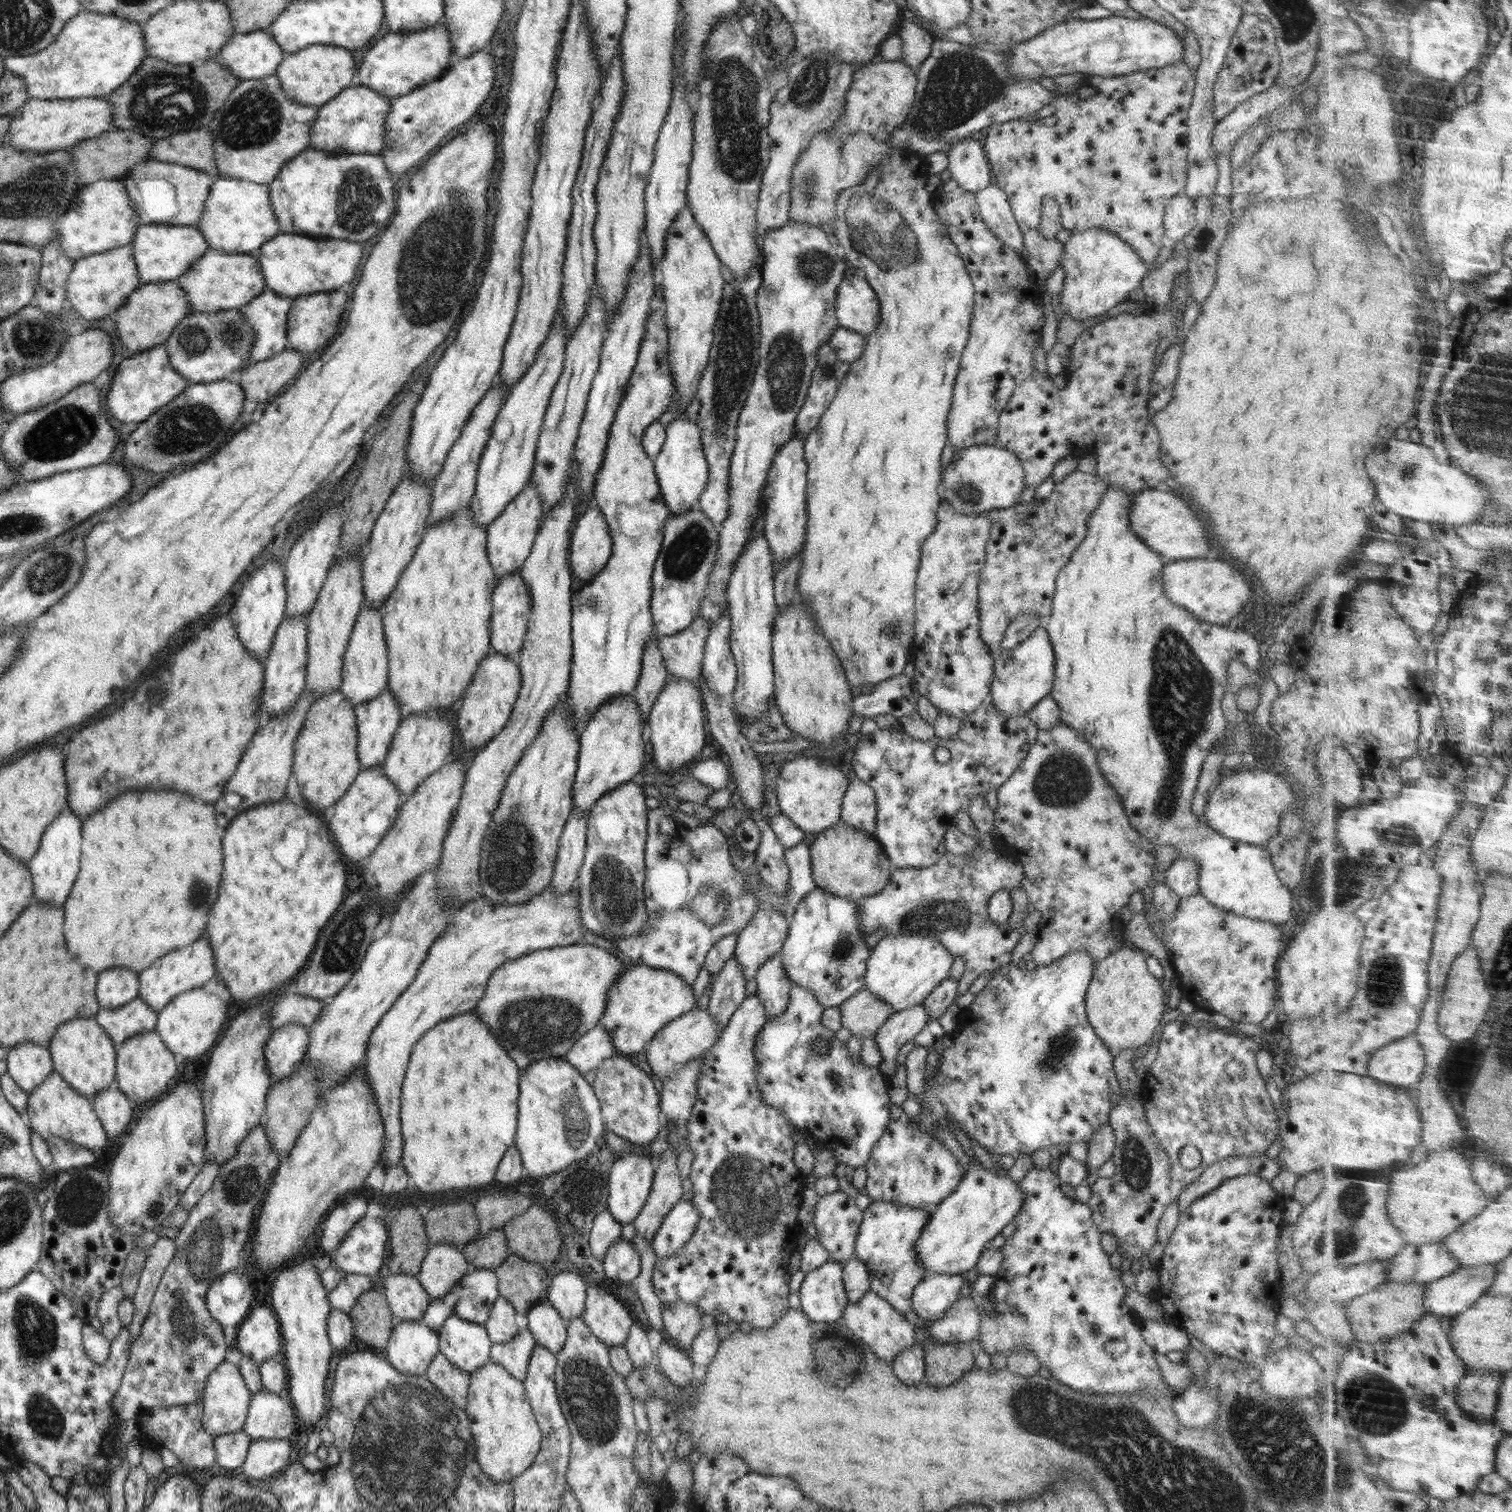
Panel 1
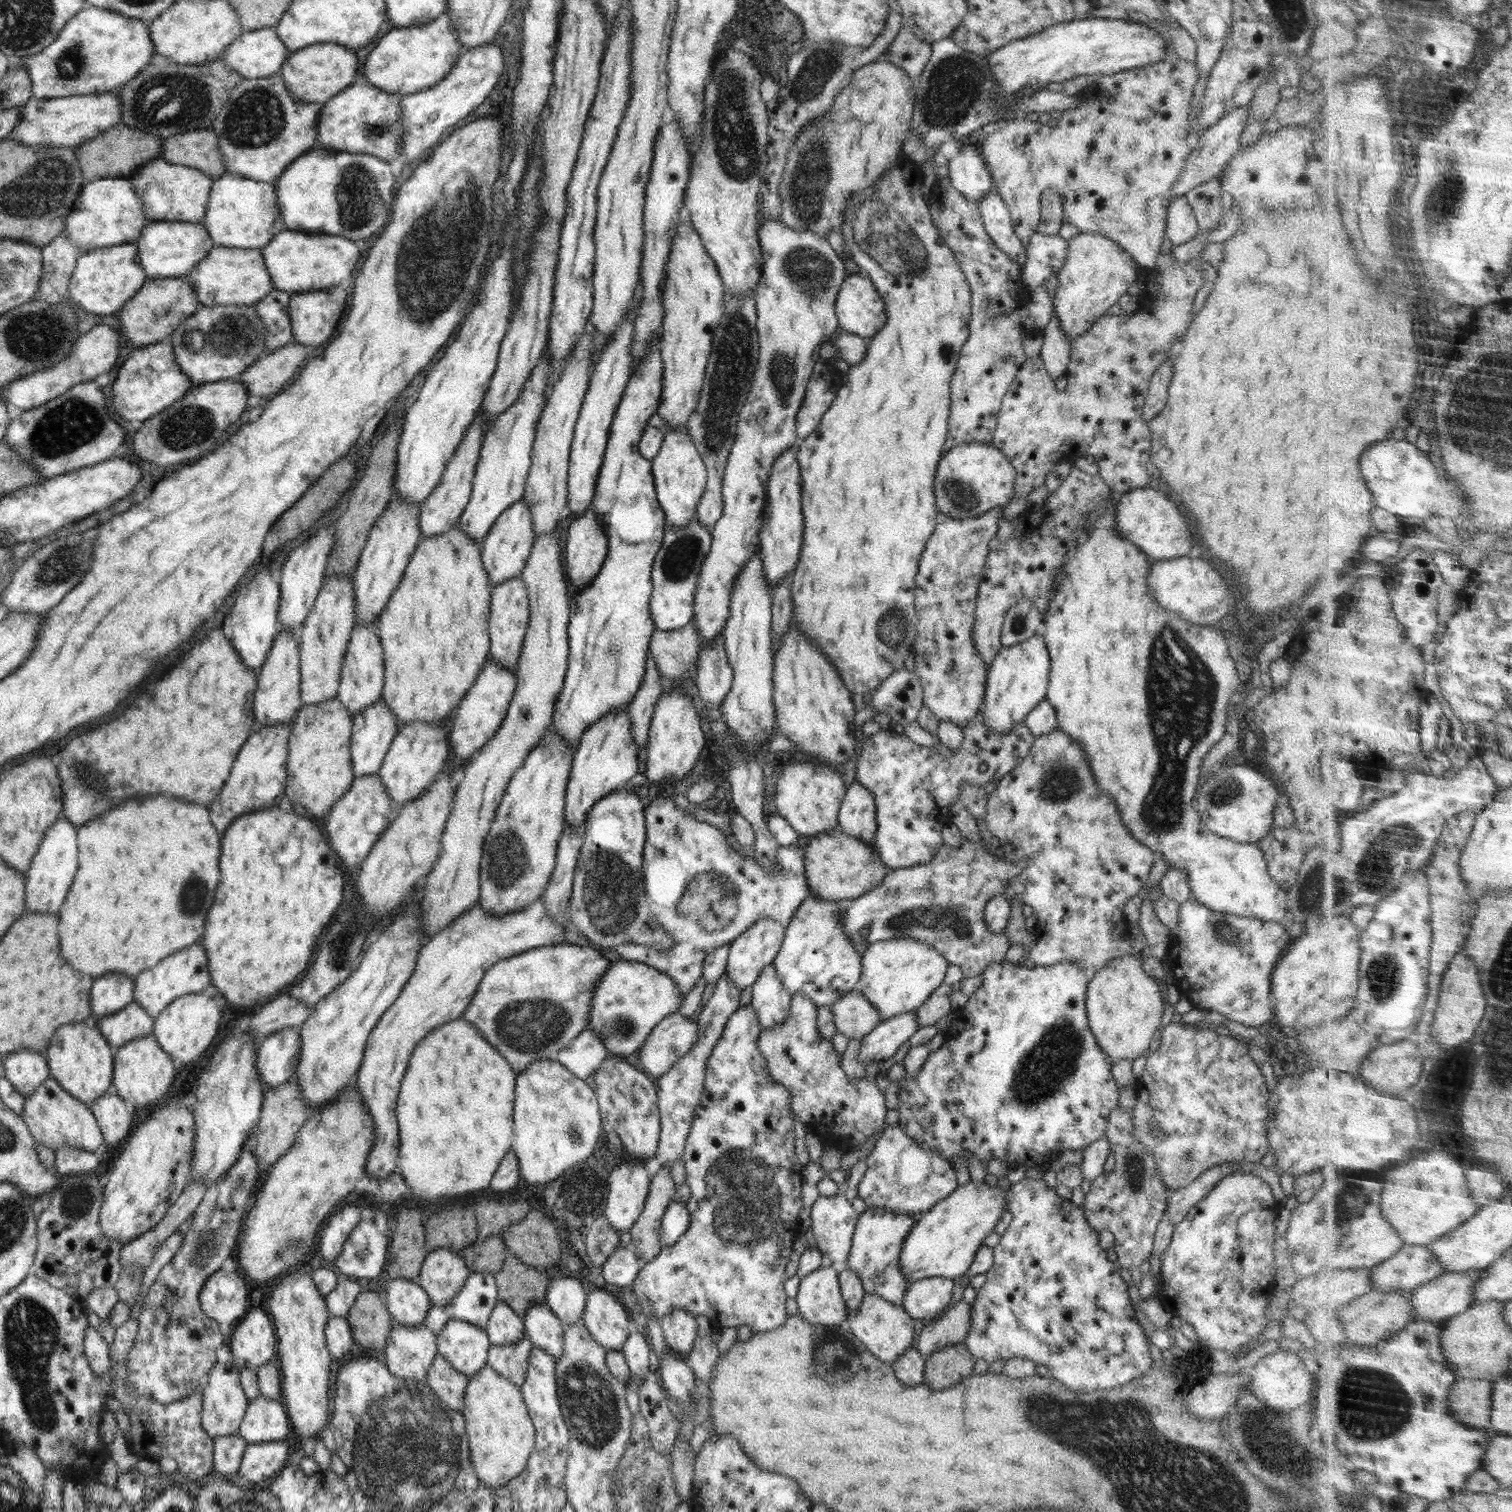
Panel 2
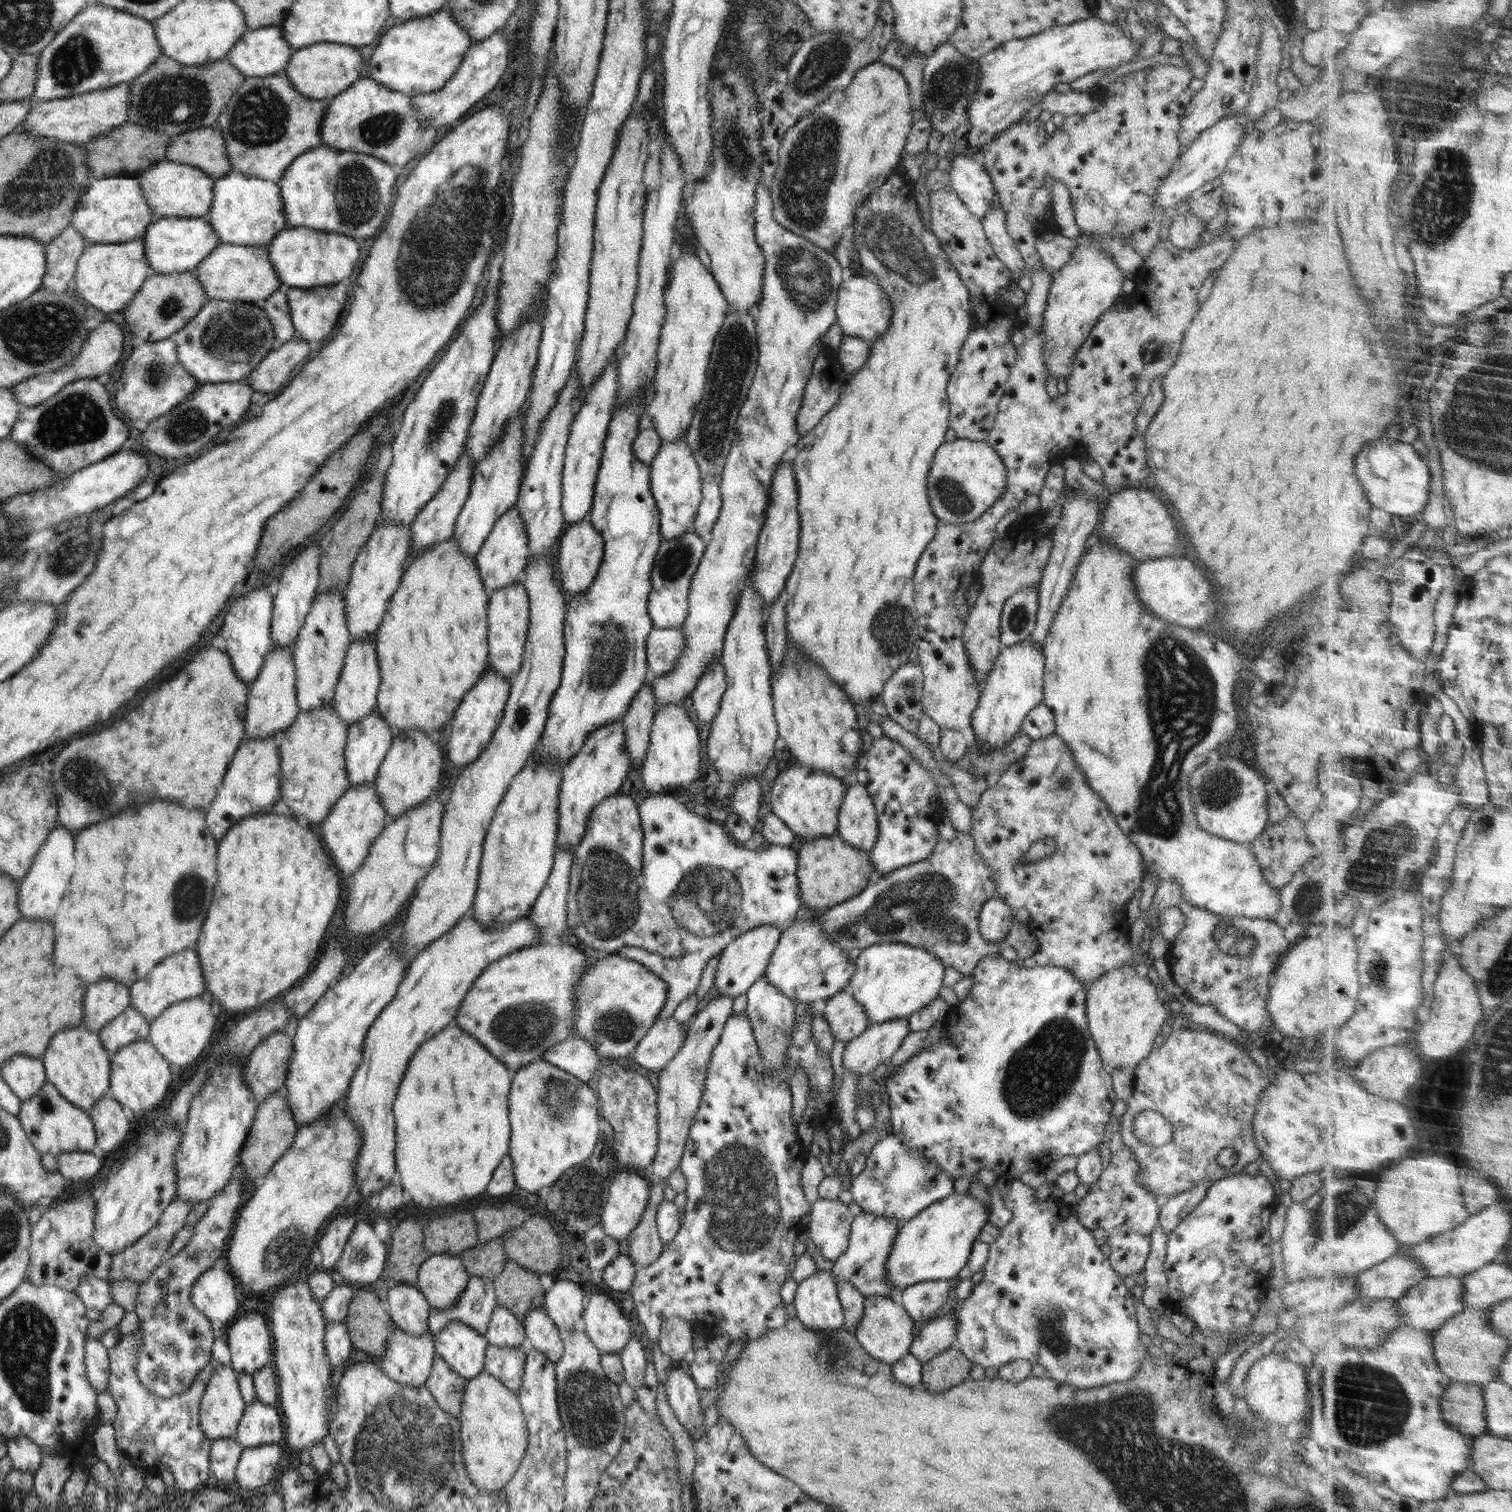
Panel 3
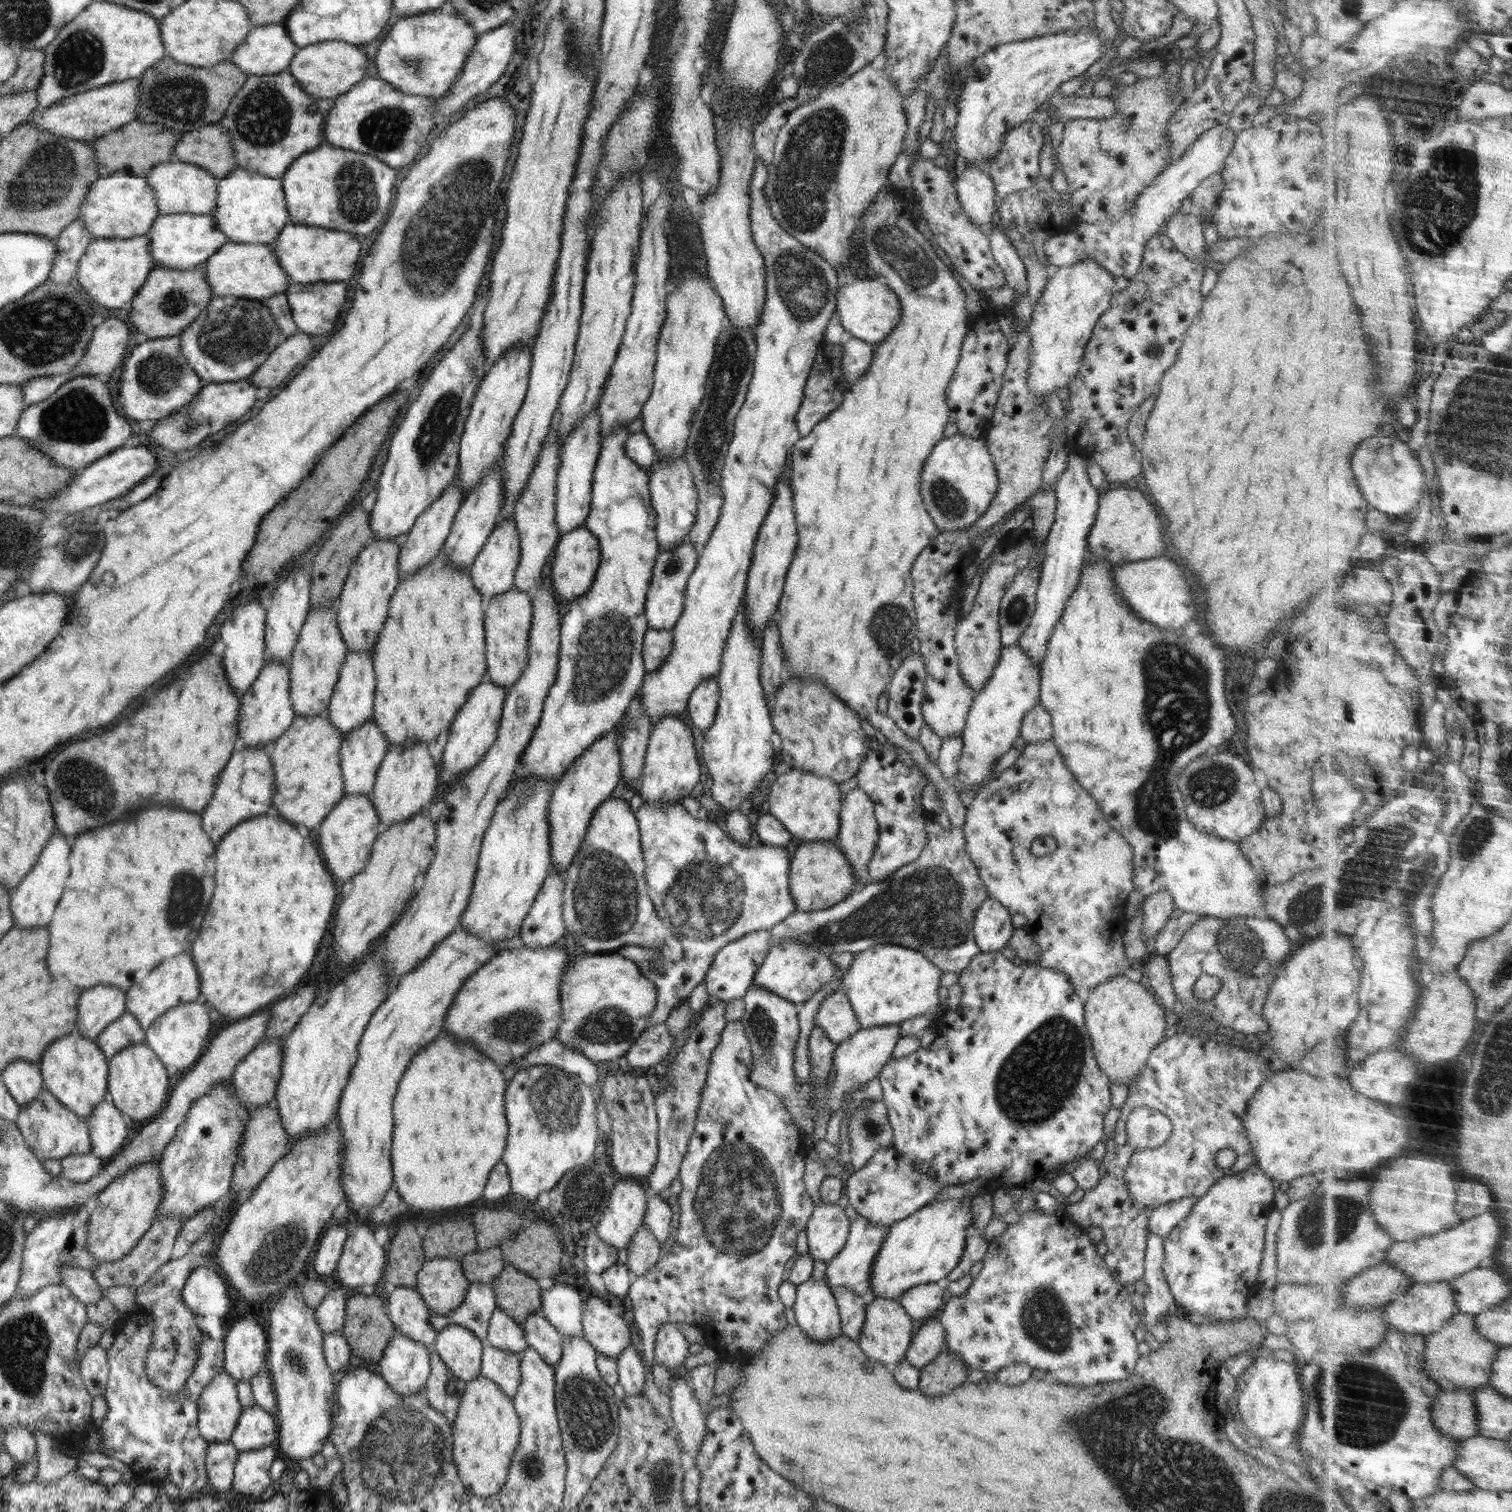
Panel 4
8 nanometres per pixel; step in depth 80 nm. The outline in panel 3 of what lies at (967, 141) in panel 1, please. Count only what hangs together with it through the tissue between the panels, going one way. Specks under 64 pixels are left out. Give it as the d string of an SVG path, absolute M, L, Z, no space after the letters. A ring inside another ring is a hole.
M970 154L953 156L948 174L958 198L982 221L996 199L996 194L991 176L986 172L981 159Z

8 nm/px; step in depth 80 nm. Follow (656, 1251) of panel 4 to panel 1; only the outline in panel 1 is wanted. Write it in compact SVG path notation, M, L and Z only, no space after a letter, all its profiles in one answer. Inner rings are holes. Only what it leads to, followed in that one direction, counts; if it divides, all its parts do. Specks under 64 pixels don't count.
M669 1144L664 1153L658 1155L659 1165L653 1176L650 1194L642 1210L633 1220L635 1234L650 1242L660 1228L667 1212L680 1199L687 1196L682 1189L682 1179L676 1167L677 1150Z

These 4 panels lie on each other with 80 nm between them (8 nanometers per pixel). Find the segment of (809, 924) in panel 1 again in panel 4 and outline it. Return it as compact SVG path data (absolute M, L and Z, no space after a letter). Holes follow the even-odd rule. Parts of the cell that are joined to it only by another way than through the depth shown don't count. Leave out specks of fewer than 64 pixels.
M785 940L769 948L764 962L760 963L752 985L757 984L786 1000L800 1003L815 995L822 985L843 977L846 969L832 962L832 955L820 952L812 944L804 944L801 940Z

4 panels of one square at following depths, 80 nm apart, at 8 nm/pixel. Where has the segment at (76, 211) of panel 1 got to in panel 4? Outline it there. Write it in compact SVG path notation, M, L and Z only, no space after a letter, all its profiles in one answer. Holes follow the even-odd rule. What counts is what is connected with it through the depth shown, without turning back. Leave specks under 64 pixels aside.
M116 171L112 176L99 176L91 184L78 219L83 220L92 238L129 239L147 235L159 214L155 194L145 177Z

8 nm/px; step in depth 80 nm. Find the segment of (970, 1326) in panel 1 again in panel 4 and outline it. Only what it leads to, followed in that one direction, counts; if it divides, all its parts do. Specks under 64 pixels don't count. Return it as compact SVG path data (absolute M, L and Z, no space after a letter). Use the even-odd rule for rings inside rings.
M925 1321L912 1337L905 1354L911 1366L920 1370L926 1366L940 1351L944 1350L946 1331L940 1322Z

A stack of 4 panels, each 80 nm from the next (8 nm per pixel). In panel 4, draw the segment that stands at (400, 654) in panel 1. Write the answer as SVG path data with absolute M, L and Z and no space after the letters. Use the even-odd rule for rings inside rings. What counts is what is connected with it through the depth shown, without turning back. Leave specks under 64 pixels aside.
M441 551L438 556L435 556L434 560L430 561L430 564L427 564L418 572L414 572L414 575L406 577L404 581L400 581L400 583L398 583L396 592L394 592L391 596L389 602L389 611L384 623L384 628L382 629L379 639L371 652L376 677L375 701L372 719L380 727L389 747L390 745L395 746L396 744L405 745L410 742L426 742L427 744L433 744L436 738L440 736L440 732L442 732L442 730L446 730L451 727L456 713L466 702L471 690L476 688L476 686L478 686L481 682L484 682L486 679L487 664L485 657L485 624L483 621L486 601L487 599L484 598L484 596L482 596L475 588L474 581L472 581L472 577L470 577L468 567L457 568L457 566L453 566L443 551Z

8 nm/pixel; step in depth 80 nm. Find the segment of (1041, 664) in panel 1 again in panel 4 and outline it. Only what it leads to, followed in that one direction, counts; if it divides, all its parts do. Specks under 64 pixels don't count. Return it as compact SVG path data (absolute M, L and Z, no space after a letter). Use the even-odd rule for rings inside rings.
M1017 644L1003 647L998 662L984 685L974 696L966 726L961 732L964 748L957 768L960 781L968 785L984 783L999 758L1008 752L1017 741L1024 715L1039 704L1041 669Z

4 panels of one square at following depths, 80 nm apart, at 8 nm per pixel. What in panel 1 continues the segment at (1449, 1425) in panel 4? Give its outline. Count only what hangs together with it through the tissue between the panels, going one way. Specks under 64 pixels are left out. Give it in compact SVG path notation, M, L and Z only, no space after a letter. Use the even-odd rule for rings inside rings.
M1491 1369L1470 1373L1458 1388L1459 1404L1472 1420L1495 1422L1505 1380L1506 1375Z

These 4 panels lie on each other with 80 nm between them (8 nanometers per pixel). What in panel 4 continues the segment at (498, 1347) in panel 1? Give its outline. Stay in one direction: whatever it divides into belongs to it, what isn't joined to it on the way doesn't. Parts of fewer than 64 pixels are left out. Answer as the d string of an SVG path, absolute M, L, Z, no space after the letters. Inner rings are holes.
M485 1343L481 1358L481 1375L502 1388L506 1397L513 1398L517 1394L521 1381L520 1365L520 1353L506 1352Z

